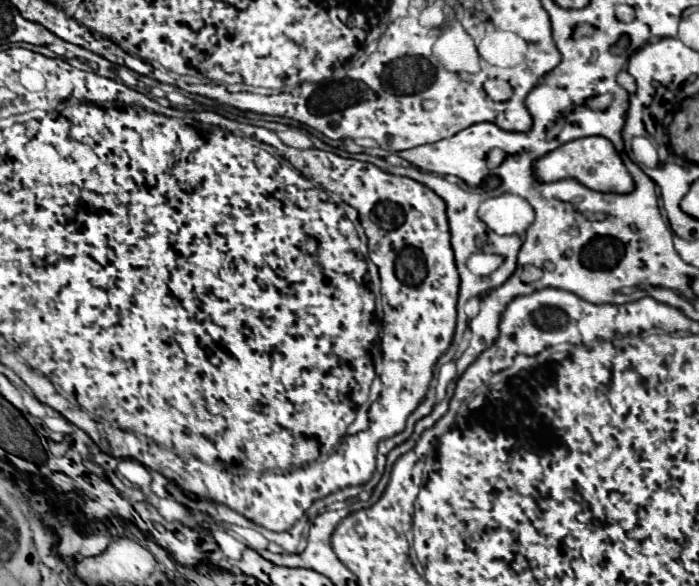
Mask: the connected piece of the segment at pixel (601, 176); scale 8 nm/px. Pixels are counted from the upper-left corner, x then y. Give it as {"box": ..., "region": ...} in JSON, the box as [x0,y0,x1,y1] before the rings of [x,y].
{"box":[534,136,636,194],"region":[[[588,136],[588,138],[572,140],[564,146],[560,146],[558,150],[546,154],[544,158],[540,158],[534,164],[534,168],[536,168],[536,176],[540,182],[574,178],[592,190],[612,192],[612,194],[630,194],[636,188],[630,172],[626,170],[626,166],[622,164],[622,160],[616,152],[616,148],[612,146],[612,142],[608,138],[602,138],[602,136]]]}

